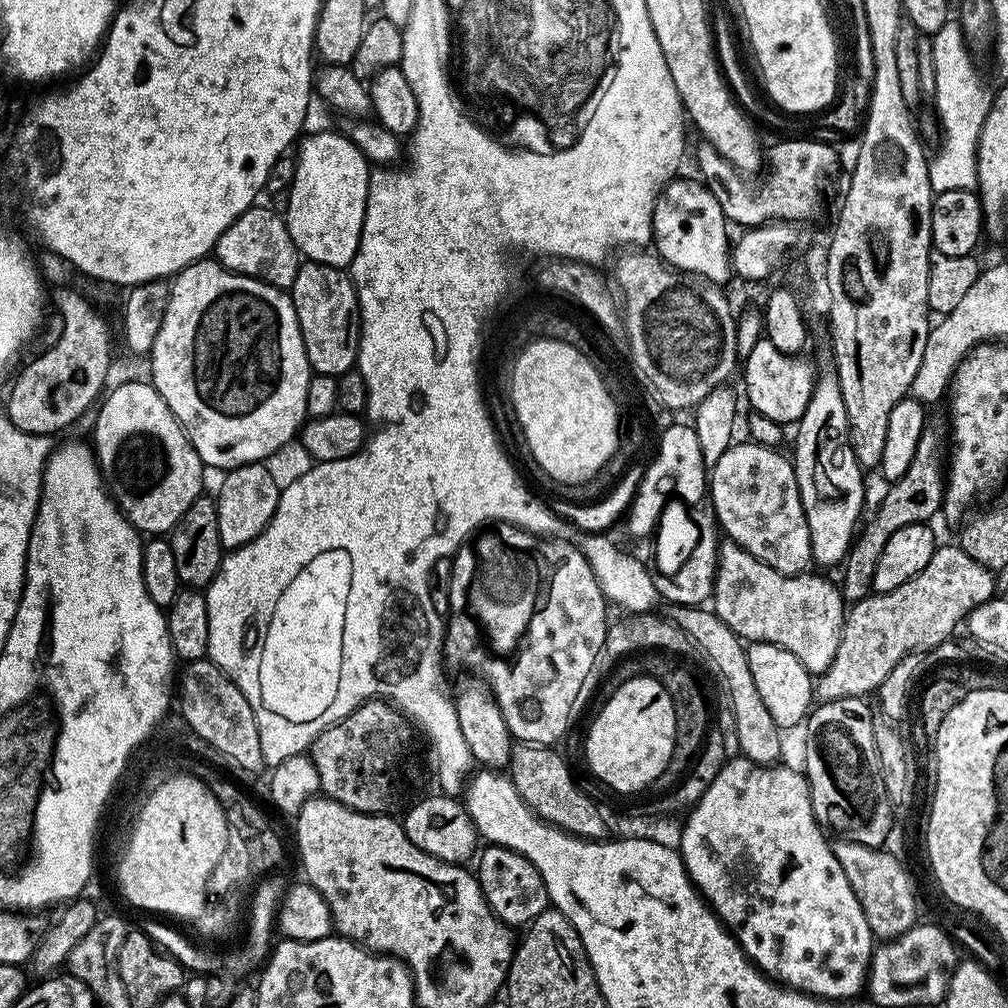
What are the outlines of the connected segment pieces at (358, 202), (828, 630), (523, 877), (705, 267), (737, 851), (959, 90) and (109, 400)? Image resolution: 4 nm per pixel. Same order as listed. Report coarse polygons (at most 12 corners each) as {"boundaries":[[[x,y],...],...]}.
{"boundaries":[[[336,132],[299,141],[290,238],[347,269],[360,245],[370,165]],[[719,541],[711,607],[745,642],[826,671],[841,589]],[[497,844],[479,853],[480,889],[503,924],[549,911],[542,874]],[[703,183],[660,191],[654,248],[673,268],[724,286],[730,224]],[[724,763],[678,851],[768,979],[865,991],[803,771]],[[964,33],[932,40],[933,193],[975,191],[992,105]],[[151,382],[118,385],[90,439],[137,532],[171,533],[205,465]]]}

